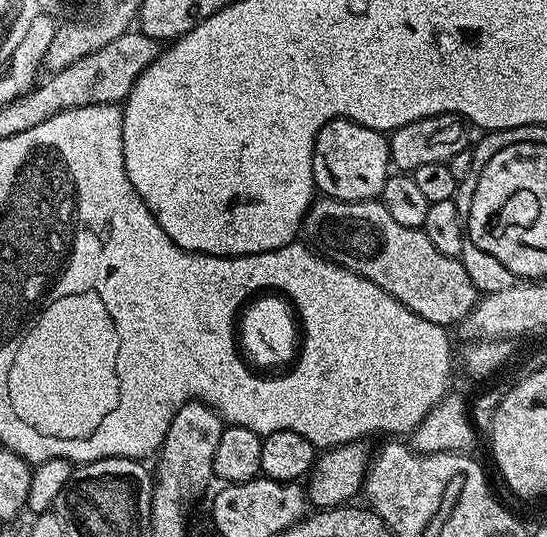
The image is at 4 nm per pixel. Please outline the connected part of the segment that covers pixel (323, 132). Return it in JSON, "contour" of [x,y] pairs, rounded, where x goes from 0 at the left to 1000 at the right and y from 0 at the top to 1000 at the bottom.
{"contour":[[[618,218],[603,225],[578,251],[578,266],[570,281],[570,318],[574,341],[583,361],[612,367],[616,374],[680,374],[697,361],[706,331],[715,328],[713,266],[704,248],[675,240],[649,225],[634,225]]]}

